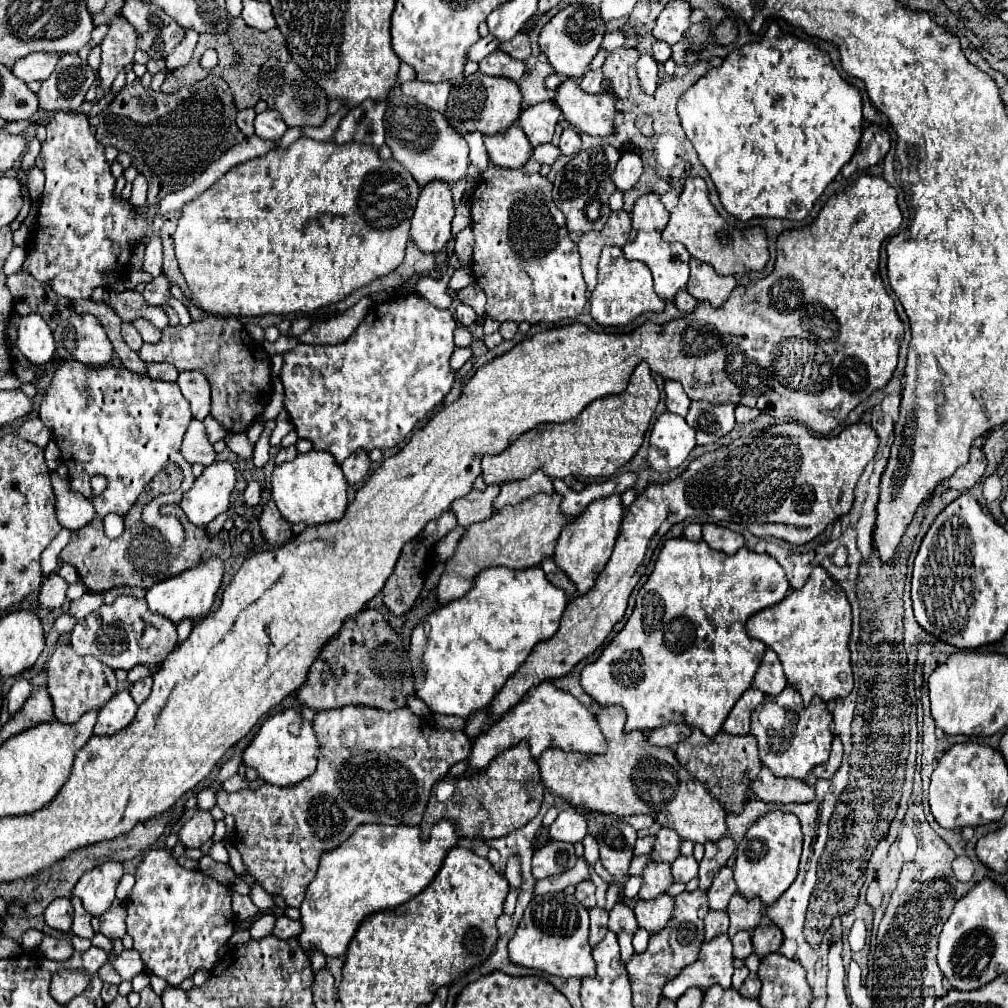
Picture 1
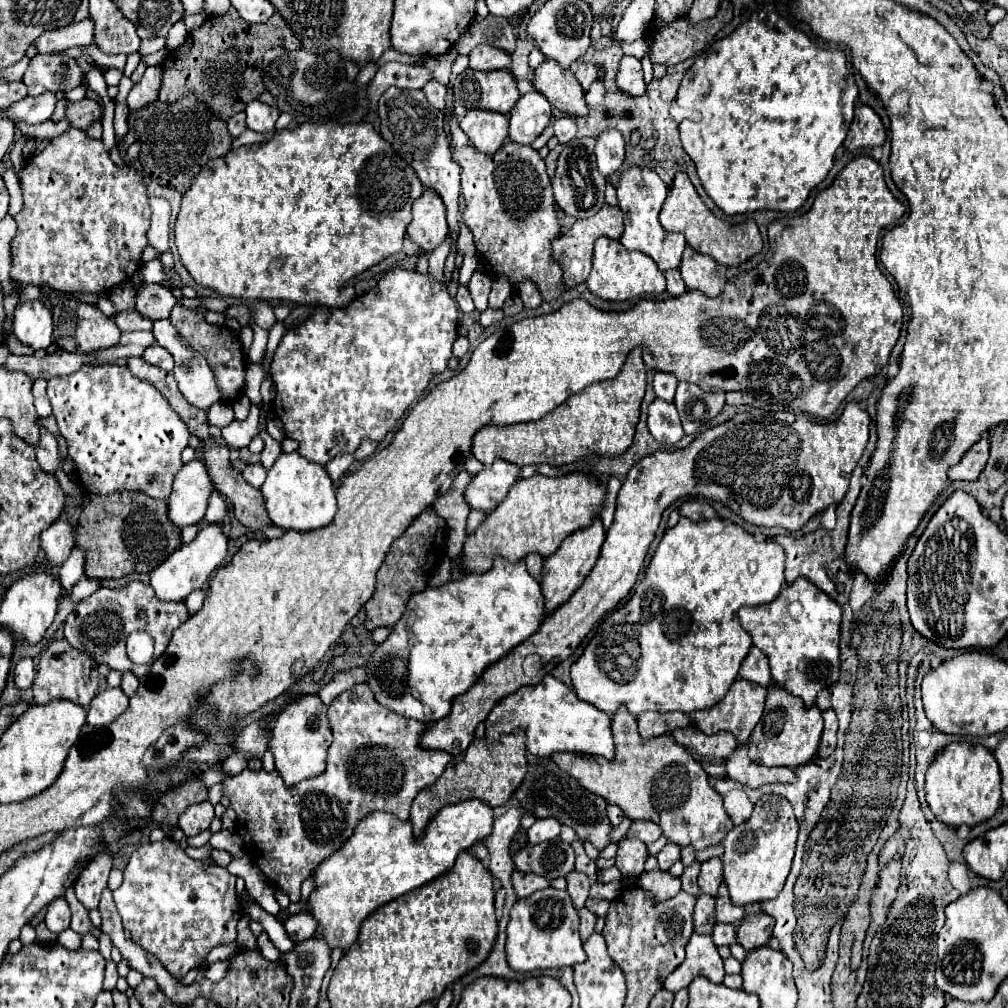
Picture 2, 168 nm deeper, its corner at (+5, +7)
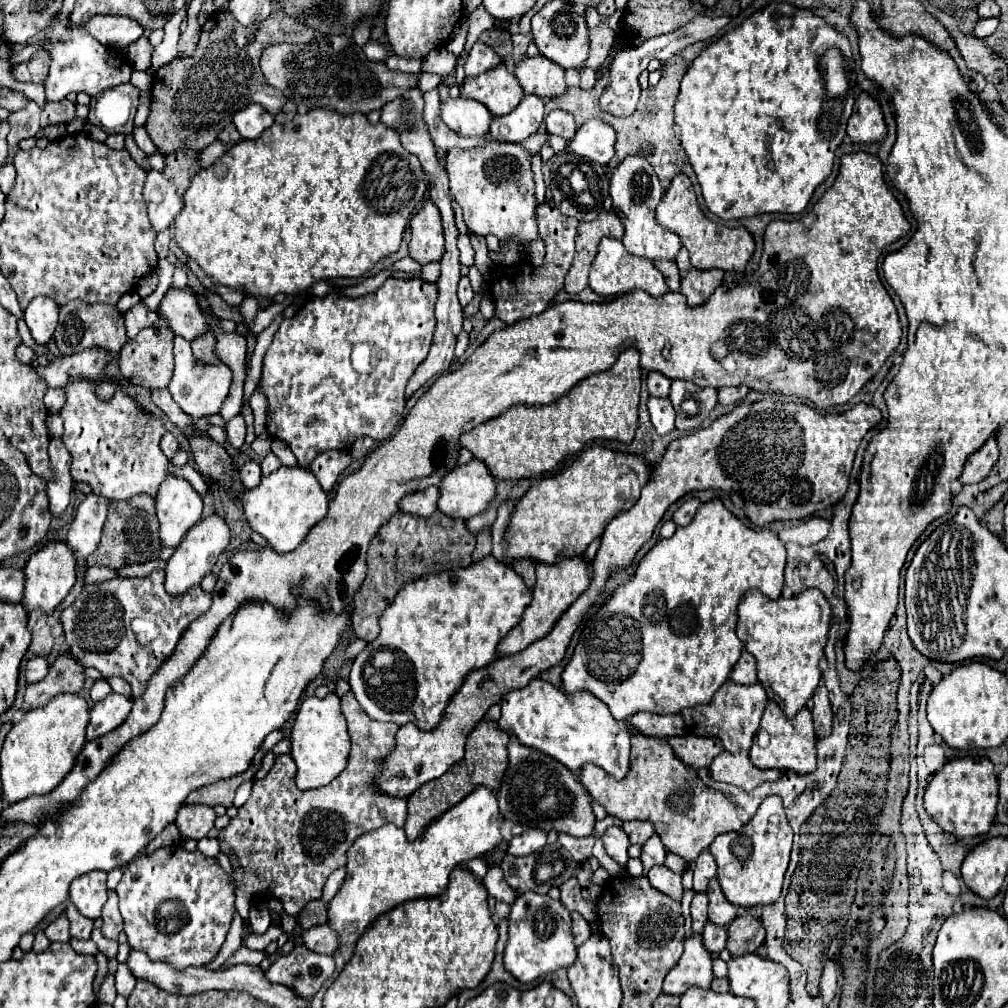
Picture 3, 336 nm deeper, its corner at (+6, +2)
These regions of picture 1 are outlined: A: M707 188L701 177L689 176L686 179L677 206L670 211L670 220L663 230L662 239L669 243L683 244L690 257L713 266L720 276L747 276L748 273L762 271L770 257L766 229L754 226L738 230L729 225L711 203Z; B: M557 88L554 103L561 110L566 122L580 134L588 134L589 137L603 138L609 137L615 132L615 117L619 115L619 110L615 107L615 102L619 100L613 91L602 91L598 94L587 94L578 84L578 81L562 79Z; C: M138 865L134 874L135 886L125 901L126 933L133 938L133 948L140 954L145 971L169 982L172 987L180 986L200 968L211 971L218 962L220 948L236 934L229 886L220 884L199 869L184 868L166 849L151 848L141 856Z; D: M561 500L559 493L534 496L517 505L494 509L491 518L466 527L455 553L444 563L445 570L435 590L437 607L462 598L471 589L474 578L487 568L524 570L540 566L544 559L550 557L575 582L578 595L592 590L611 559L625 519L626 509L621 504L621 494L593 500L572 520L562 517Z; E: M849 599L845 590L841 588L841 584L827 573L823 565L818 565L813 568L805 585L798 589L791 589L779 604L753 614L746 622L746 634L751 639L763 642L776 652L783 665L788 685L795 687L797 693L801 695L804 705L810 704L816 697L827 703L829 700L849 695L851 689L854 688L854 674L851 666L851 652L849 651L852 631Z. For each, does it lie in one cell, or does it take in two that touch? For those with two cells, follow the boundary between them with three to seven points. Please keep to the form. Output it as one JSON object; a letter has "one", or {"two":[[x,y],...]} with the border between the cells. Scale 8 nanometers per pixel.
{"A":"one","B":"one","C":"one","D":{"two":[[570,520],[560,531],[553,556]]},"E":"one"}

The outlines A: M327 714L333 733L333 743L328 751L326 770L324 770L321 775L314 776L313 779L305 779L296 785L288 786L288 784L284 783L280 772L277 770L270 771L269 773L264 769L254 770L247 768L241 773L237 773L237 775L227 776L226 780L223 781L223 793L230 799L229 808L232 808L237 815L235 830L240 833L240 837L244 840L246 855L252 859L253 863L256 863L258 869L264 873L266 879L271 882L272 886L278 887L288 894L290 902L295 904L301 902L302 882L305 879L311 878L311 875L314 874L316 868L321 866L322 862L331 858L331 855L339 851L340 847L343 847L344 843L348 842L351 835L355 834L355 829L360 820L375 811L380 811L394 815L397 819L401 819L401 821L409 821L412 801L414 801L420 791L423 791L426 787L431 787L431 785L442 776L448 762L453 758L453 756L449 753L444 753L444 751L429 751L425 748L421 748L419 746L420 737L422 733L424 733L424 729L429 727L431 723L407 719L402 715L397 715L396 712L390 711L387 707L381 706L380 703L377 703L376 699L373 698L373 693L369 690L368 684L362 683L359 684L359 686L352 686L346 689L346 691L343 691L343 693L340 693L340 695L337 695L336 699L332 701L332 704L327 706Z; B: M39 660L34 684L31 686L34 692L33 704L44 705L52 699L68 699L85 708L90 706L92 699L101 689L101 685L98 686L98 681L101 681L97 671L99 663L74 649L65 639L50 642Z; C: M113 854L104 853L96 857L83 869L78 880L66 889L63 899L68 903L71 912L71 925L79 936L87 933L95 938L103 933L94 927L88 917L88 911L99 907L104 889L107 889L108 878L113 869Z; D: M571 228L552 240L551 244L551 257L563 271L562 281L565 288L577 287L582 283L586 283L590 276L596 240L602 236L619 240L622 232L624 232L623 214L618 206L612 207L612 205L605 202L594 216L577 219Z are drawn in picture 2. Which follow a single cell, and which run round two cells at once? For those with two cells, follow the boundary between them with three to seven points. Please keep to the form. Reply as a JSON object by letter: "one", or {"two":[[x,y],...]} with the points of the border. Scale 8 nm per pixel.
{"A":"one","B":"one","C":{"two":[[72,885],[75,897],[88,910]]},"D":"one"}

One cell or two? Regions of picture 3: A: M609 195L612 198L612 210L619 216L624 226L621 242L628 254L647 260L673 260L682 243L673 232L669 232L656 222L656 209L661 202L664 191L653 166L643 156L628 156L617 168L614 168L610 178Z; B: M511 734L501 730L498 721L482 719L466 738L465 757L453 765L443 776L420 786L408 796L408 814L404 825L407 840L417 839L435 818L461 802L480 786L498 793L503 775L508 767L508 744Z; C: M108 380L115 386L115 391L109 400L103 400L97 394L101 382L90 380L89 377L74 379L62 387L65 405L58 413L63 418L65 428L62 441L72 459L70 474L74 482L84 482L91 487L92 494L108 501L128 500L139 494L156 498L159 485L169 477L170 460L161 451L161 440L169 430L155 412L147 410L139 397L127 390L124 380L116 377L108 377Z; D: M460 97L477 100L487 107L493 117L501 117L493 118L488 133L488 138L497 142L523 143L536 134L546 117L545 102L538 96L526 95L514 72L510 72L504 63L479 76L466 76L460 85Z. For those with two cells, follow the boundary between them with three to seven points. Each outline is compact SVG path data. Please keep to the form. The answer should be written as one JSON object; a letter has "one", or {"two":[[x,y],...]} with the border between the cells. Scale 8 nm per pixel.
{"A":"one","B":"one","C":"one","D":{"two":[[526,95],[513,109],[499,116]]}}

